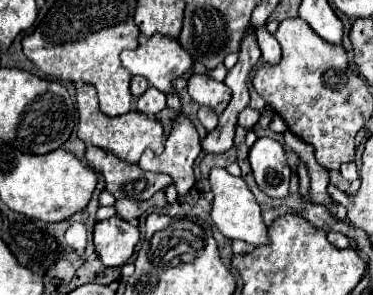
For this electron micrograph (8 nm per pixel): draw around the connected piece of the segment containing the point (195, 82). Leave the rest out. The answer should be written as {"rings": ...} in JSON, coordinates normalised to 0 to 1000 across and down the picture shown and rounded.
{"rings":[[[517,247],[501,275],[501,308],[512,336],[534,356],[566,363],[576,383],[592,390],[592,376],[609,363],[619,336],[619,308],[603,281],[587,281],[555,254],[528,254]]]}

